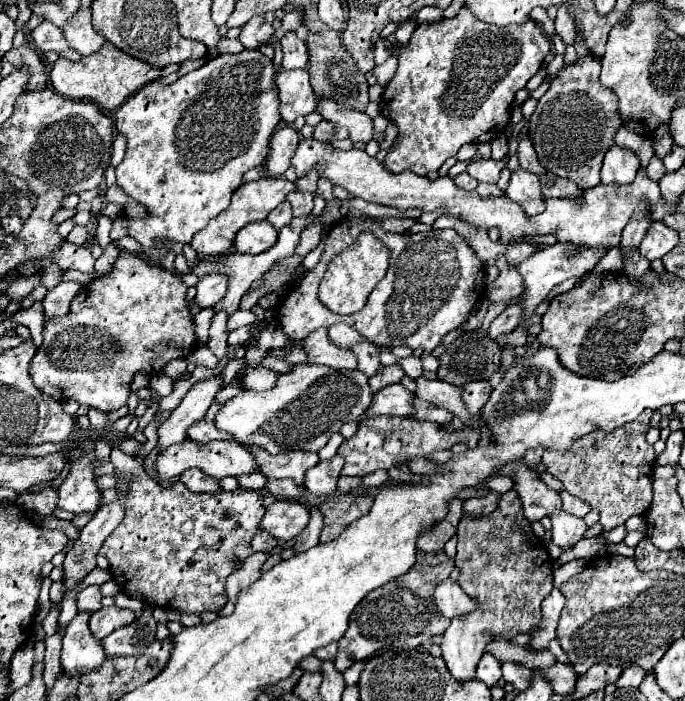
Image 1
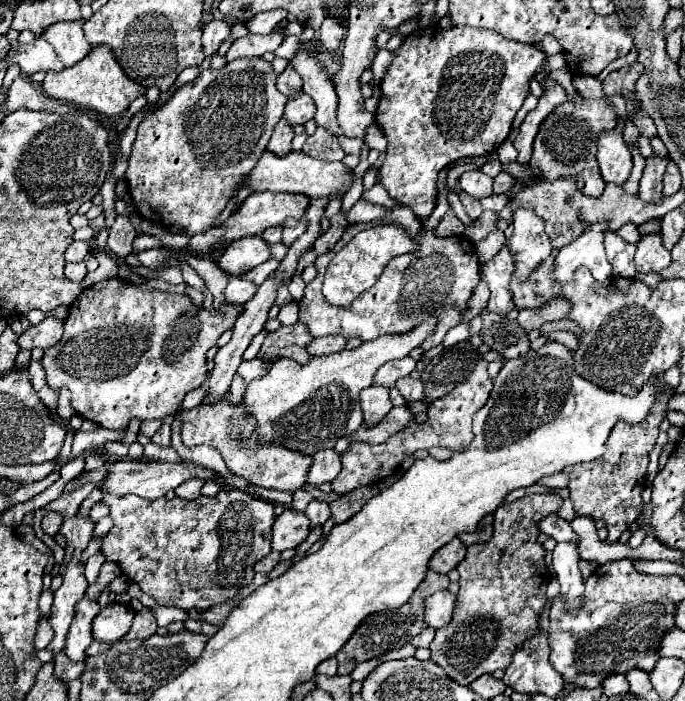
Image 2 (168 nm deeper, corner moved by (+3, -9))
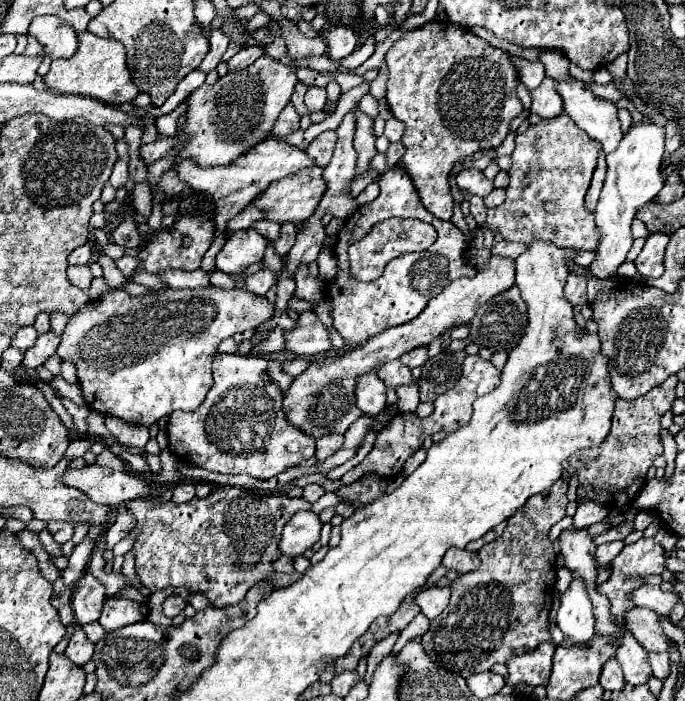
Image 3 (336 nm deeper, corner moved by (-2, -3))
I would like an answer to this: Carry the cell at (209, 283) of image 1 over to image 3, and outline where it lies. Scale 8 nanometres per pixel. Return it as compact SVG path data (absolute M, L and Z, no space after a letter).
M262 269L250 277L244 277L244 281L238 287L246 289L254 295L266 295L266 291L274 285L274 281L276 281L276 275L270 269Z

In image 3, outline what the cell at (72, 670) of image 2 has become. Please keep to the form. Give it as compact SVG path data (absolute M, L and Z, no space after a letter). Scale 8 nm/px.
M76 625L76 627L74 627L74 633L72 633L70 641L68 641L68 647L66 647L64 655L66 655L72 663L76 663L76 665L84 665L84 663L90 661L92 653L94 653L94 645L86 639L86 633L82 631L82 627Z

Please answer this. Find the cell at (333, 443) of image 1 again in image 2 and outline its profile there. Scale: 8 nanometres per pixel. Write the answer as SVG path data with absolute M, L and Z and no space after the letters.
M367 387L361 391L361 411L367 425L379 423L391 411L391 399L387 387Z

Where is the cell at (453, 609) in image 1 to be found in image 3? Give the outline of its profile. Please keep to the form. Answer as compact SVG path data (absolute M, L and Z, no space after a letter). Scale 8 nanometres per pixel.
M430 587L418 593L416 603L428 619L438 617L450 603L450 587Z

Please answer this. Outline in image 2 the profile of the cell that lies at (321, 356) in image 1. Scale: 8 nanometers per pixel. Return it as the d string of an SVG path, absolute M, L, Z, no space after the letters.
M297 321L295 327L281 327L275 331L275 335L267 335L257 357L261 357L261 359L287 357L297 363L307 363L311 357L305 351L309 341L313 341L313 337L307 331L307 325Z

